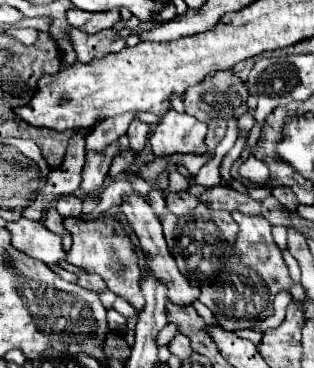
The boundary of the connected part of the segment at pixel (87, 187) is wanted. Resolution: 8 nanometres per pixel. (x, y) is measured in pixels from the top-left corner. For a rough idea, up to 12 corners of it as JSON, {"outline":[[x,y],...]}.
{"outline":[[119,143],[103,153],[87,151],[81,171],[81,197],[99,193]]}

